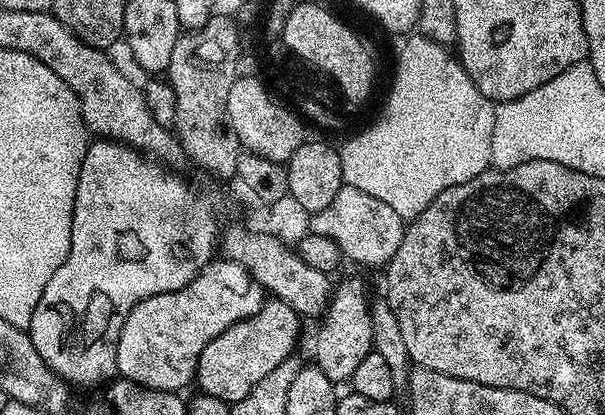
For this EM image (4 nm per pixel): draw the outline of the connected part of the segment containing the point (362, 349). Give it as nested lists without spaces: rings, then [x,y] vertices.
[[[353,276],[345,280],[341,285],[332,289],[329,297],[329,307],[320,317],[321,325],[317,328],[317,341],[313,344],[313,352],[317,355],[315,367],[323,370],[327,378],[334,386],[352,381],[355,370],[363,358],[373,351],[373,334],[371,332],[371,296],[368,296],[369,288]]]

